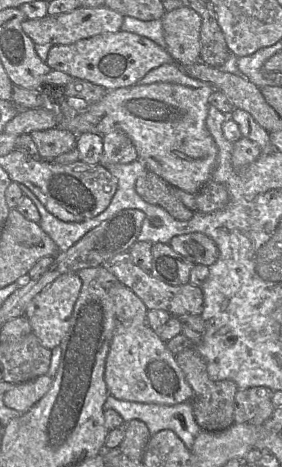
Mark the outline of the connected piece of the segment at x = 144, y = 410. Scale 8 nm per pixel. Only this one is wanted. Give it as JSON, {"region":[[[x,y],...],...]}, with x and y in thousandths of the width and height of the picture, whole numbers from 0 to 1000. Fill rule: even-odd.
{"region":[[[387,844],[369,876],[408,878],[443,906],[472,897],[507,901],[535,931],[571,921],[610,921],[667,961],[681,959],[695,934],[716,921],[691,899],[681,859],[670,857],[599,869],[422,857]]]}

